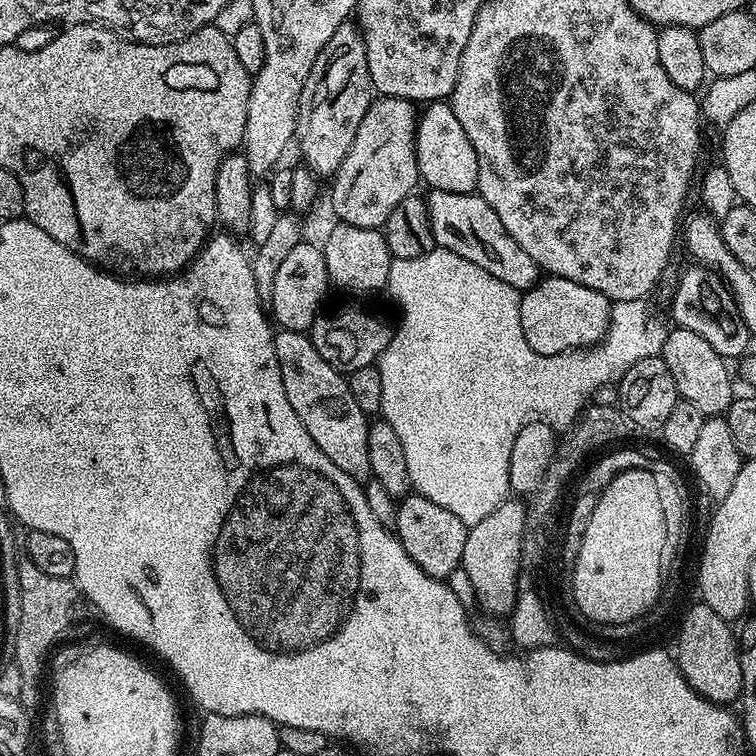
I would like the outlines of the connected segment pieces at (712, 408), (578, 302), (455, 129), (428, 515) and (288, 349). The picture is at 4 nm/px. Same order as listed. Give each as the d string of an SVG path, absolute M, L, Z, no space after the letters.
M669 327L660 355L666 362L666 370L670 370L670 378L674 378L679 399L690 402L690 406L695 406L706 418L727 413L734 399L732 376L728 373L729 361L718 355L706 338L694 334L694 330Z
M545 275L537 280L536 285L527 289L520 298L520 317L522 318L522 334L528 345L538 354L556 355L576 348L588 348L599 343L607 334L610 323L613 301L607 296L598 294L598 290L590 290L590 286L582 286L578 282L570 282L570 278Z
M432 102L419 113L416 121L416 170L429 189L446 190L450 194L476 192L478 182L478 154L462 130L462 122L454 118L451 103Z
M409 494L396 506L395 535L400 538L400 545L418 562L418 566L431 576L447 578L452 571L461 567L462 550L466 550L466 538L469 525L463 524L457 516L450 514L442 506L430 502L430 498Z
M277 331L274 346L278 354L278 370L282 370L282 386L286 386L286 398L290 398L290 406L294 406L298 418L302 418L302 426L306 426L310 438L318 442L318 450L322 450L322 454L326 454L326 458L330 458L330 462L334 462L334 466L338 466L346 474L357 478L367 477L370 473L370 454L366 450L366 434L370 420L355 402L345 373L330 366L330 362L326 362L326 358L318 354L308 332Z

